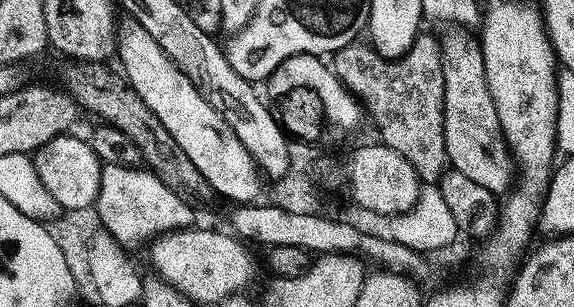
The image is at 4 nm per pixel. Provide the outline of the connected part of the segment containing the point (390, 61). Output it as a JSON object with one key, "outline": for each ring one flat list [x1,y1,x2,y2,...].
{"outline":[[419,35,401,57,379,55,372,44,354,43,332,54,331,68,373,119,380,144,399,151,425,183,441,180,447,168,443,139,443,65,436,36]]}

